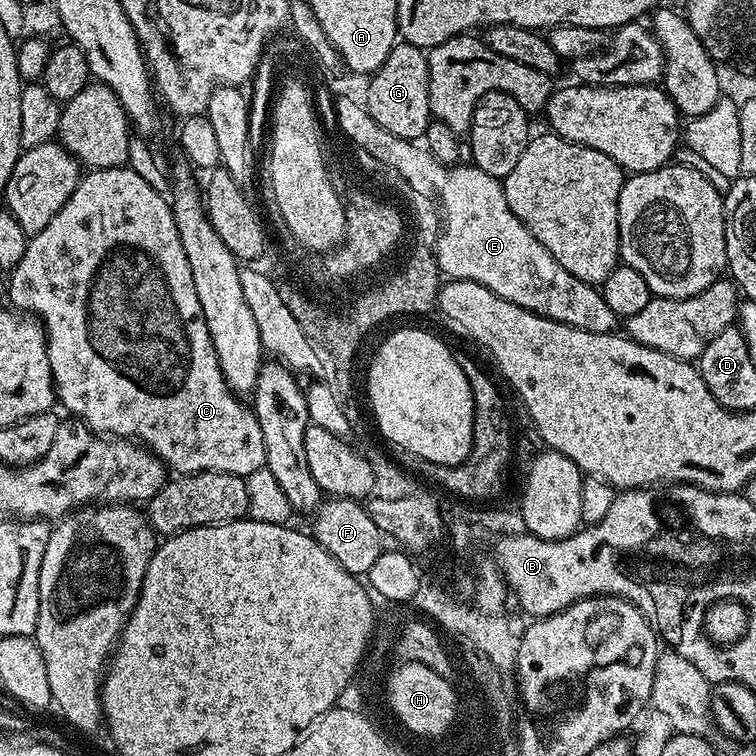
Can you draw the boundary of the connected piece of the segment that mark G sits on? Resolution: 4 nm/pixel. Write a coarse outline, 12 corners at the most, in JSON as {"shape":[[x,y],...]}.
{"shape":[[398,42],[371,73],[366,110],[403,140],[430,119],[425,49]]}

